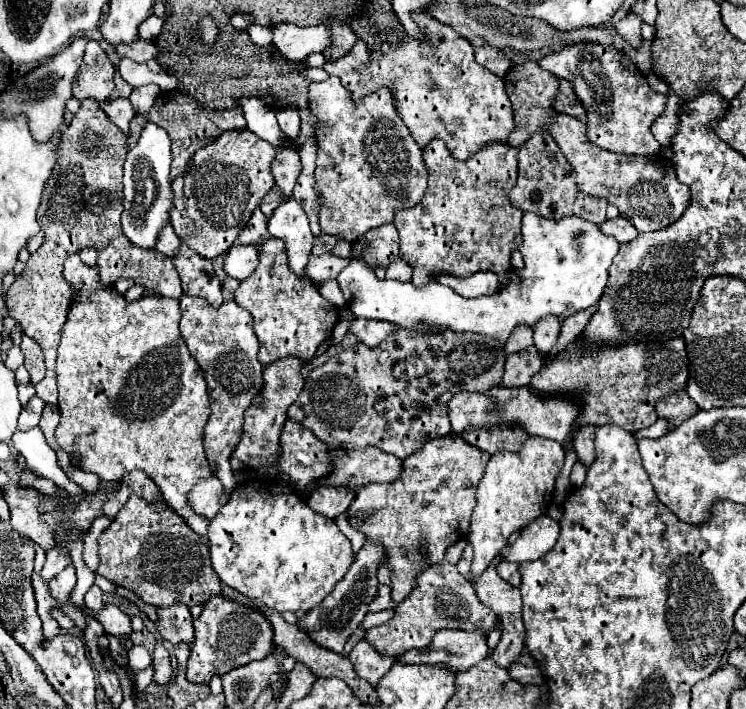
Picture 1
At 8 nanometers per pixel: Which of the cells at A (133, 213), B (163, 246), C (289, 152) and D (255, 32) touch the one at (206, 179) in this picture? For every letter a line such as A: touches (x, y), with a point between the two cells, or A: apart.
A: touches (171, 201)
B: touches (174, 230)
C: touches (270, 167)
D: apart

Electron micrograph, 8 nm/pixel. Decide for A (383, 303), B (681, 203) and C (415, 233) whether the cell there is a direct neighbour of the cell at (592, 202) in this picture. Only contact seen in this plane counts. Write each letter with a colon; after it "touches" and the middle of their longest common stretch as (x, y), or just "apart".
A: touches (561, 217)
B: touches (574, 170)
C: touches (514, 184)

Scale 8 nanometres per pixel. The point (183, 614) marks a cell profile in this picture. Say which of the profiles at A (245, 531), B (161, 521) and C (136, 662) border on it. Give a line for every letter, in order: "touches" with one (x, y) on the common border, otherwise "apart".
A: apart
B: touches (174, 604)
C: apart

